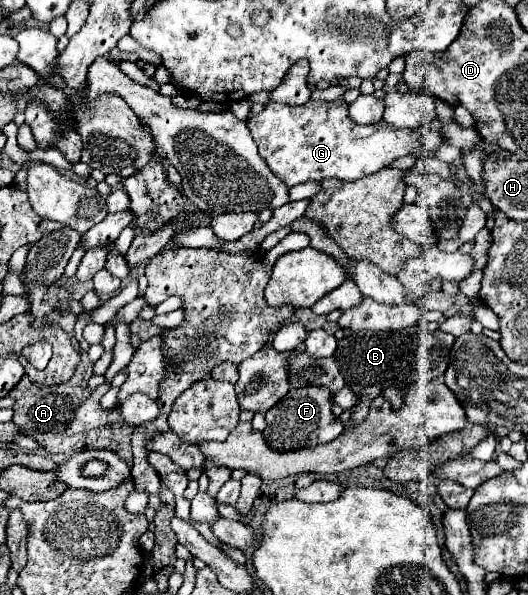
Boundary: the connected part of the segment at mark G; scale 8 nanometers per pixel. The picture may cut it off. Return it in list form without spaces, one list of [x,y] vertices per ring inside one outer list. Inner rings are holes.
[[[343,99],[319,103],[307,101],[303,105],[283,105],[267,103],[265,109],[247,121],[253,141],[259,147],[261,157],[267,161],[271,171],[285,181],[287,187],[305,183],[305,181],[323,181],[323,179],[361,179],[379,171],[381,167],[391,165],[397,157],[419,153],[433,155],[445,139],[441,131],[431,129],[399,129],[391,127],[385,121],[373,125],[357,125],[347,115],[347,103]]]

